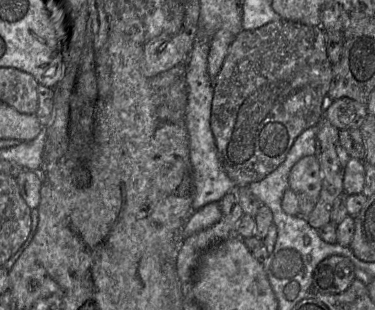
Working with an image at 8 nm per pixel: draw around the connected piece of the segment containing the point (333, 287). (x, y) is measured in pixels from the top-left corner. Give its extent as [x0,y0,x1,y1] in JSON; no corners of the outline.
[312,255,355,294]

